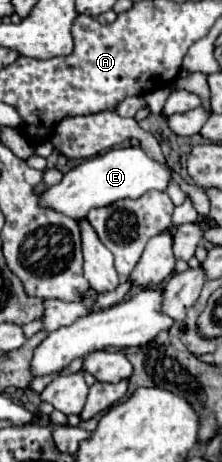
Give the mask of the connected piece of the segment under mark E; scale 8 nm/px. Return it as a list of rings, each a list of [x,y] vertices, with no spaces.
[[[140,146],[108,150],[102,156],[94,156],[62,176],[58,184],[42,194],[42,208],[54,208],[64,216],[84,220],[92,208],[110,206],[122,198],[140,198],[148,190],[166,190],[170,184],[170,168],[154,162]]]

